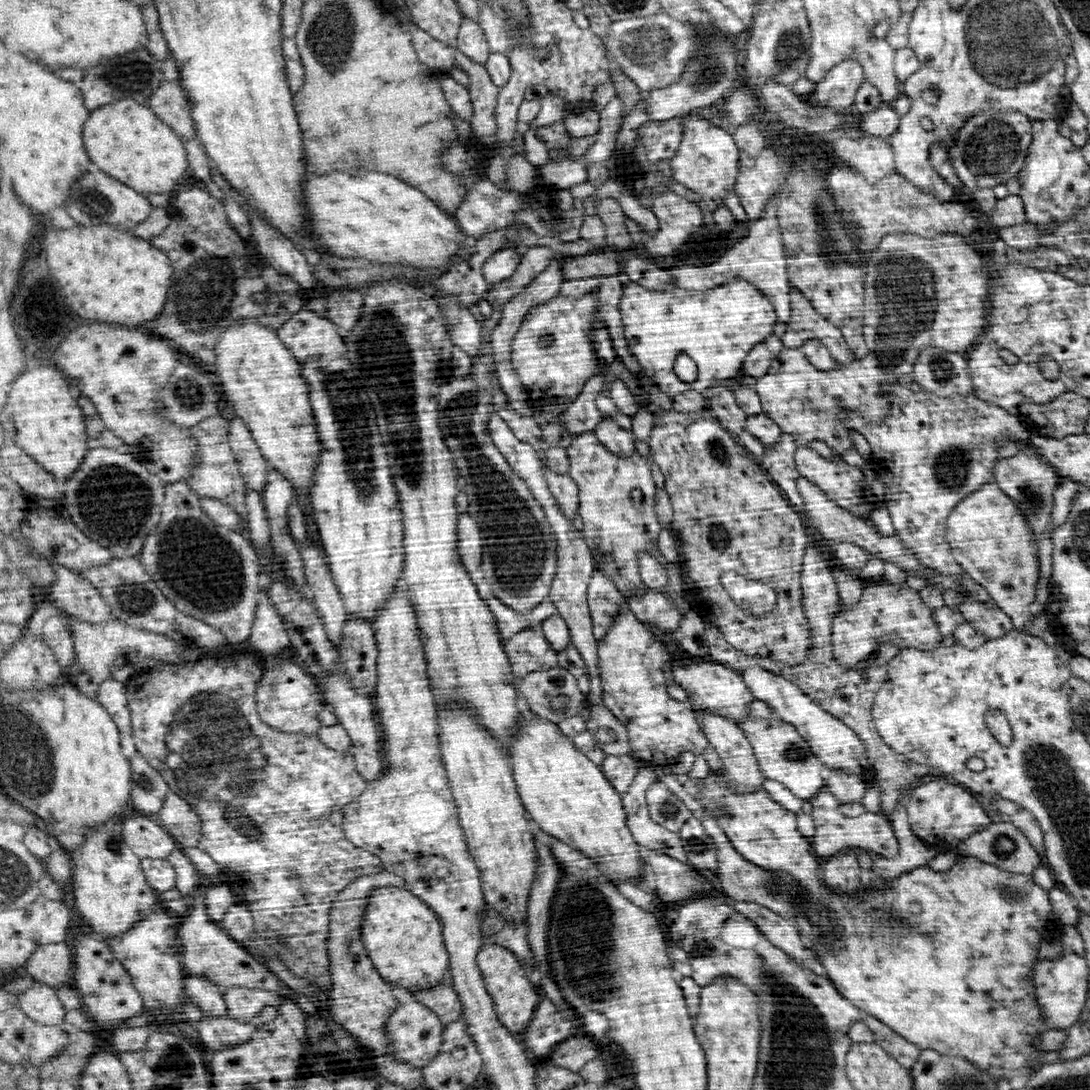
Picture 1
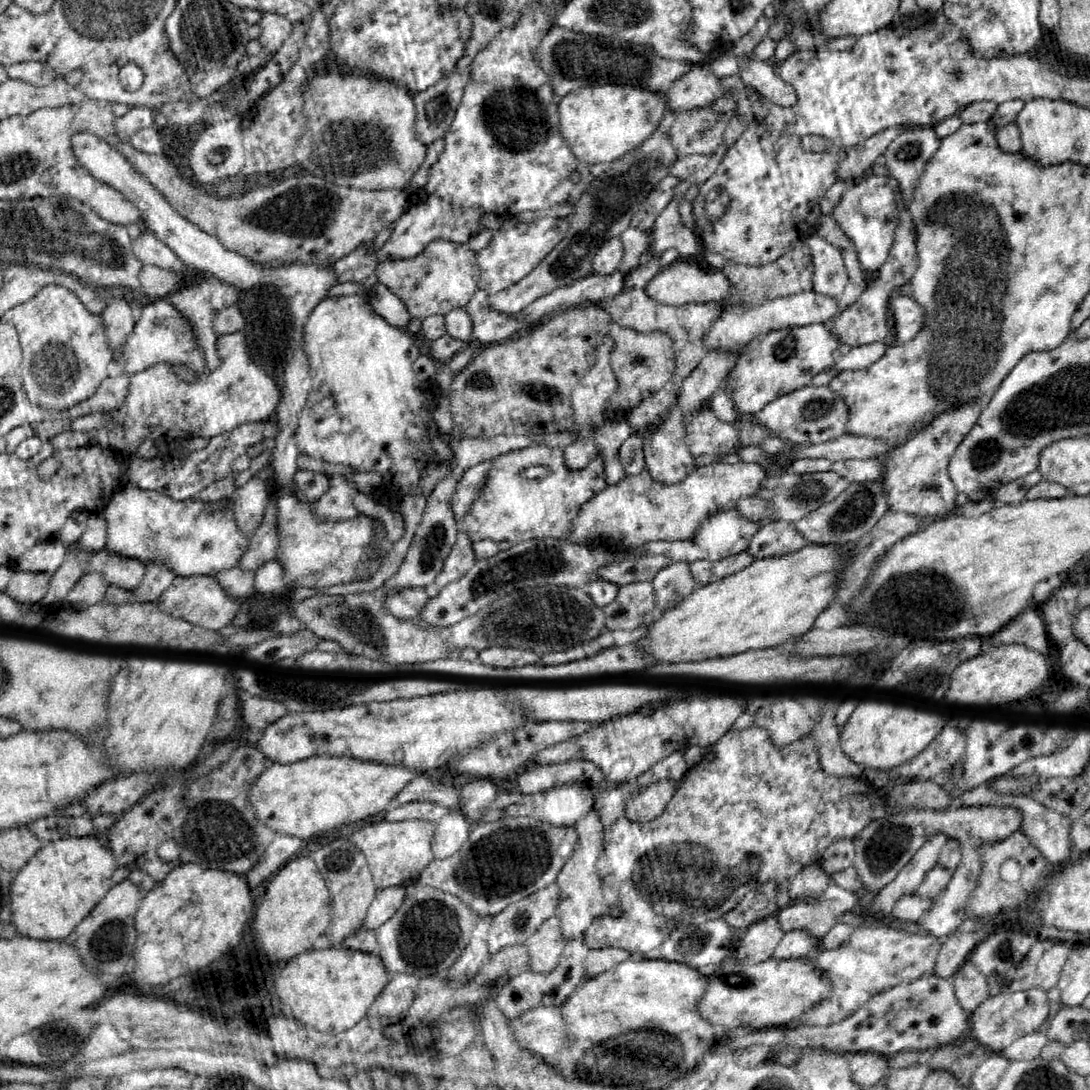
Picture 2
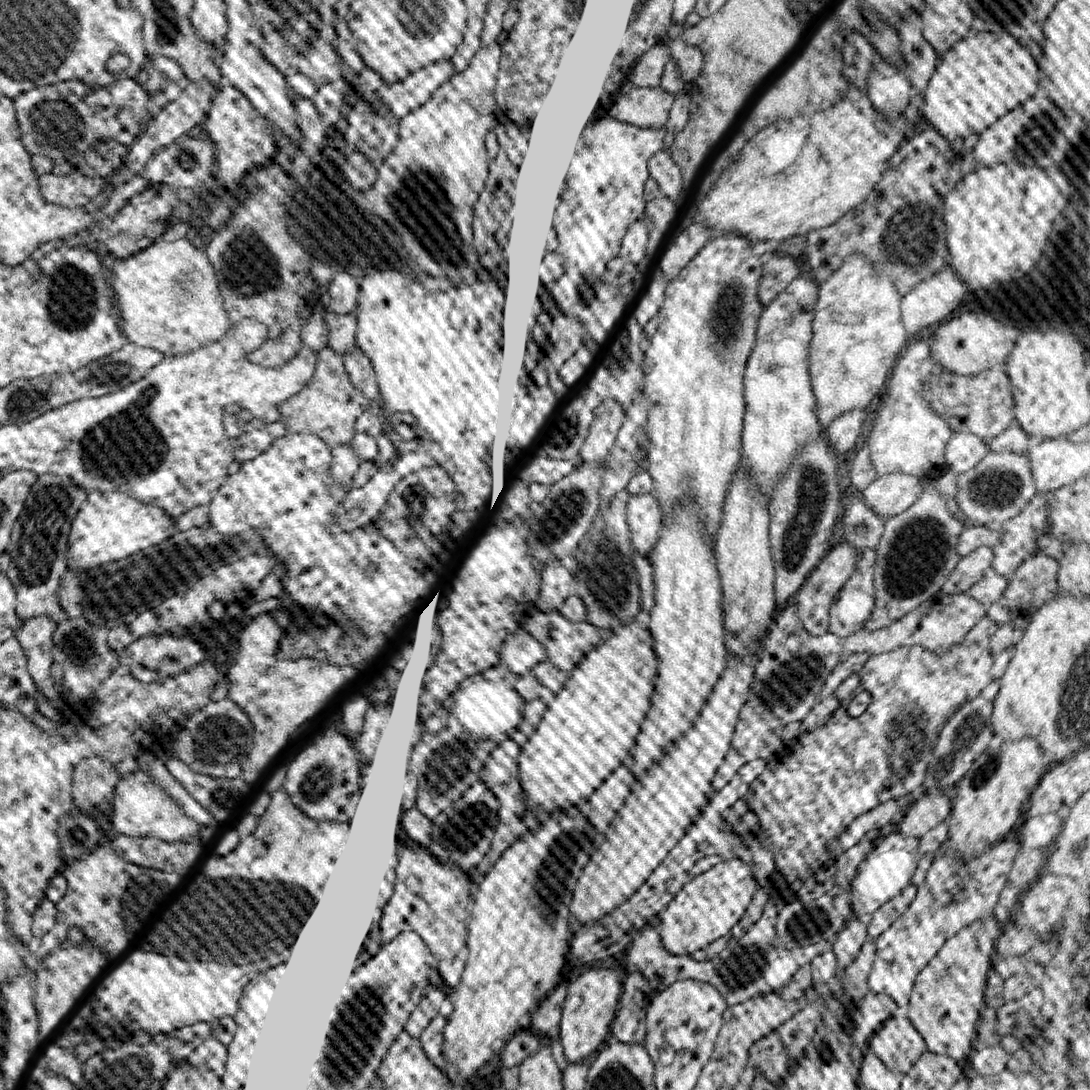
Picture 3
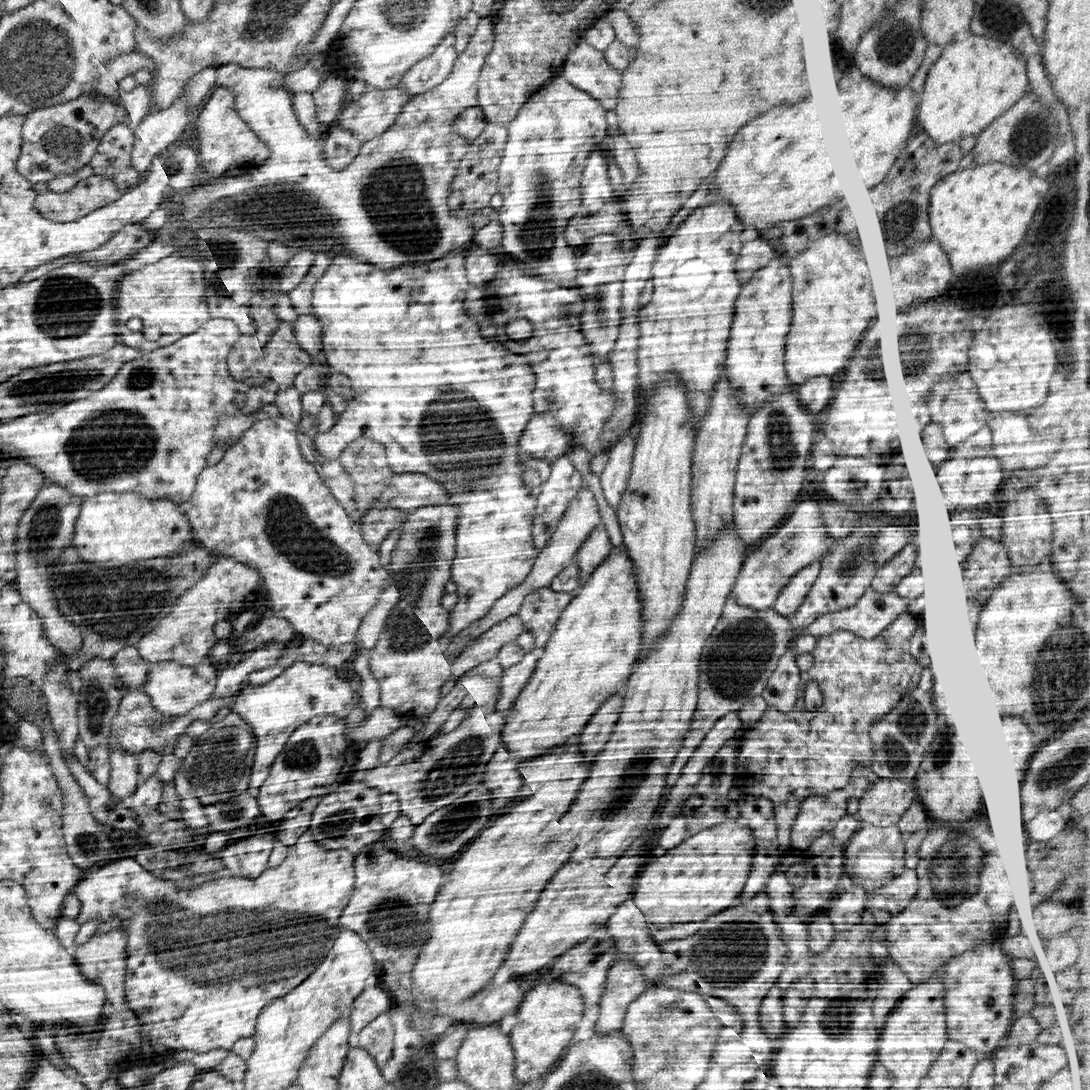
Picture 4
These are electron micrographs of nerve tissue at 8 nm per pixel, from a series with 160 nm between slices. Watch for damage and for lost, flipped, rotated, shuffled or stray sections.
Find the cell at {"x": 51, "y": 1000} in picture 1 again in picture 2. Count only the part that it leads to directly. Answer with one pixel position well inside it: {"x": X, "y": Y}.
{"x": 905, "y": 1084}

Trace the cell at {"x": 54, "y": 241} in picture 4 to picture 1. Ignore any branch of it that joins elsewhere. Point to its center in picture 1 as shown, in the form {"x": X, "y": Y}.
{"x": 1055, "y": 182}

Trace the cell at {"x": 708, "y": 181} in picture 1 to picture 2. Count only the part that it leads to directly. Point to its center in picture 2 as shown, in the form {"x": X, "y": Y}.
{"x": 161, "y": 335}

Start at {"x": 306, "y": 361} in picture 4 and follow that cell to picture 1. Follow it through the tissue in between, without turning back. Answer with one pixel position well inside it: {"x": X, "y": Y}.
{"x": 918, "y": 293}

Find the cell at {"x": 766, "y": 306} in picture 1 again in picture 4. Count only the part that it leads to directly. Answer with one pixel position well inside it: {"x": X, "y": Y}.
{"x": 445, "y": 406}

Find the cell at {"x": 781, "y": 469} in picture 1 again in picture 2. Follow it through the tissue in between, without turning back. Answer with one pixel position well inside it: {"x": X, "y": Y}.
{"x": 489, "y": 326}

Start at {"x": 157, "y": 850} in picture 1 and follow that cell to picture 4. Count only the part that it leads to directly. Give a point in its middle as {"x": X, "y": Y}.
{"x": 883, "y": 806}

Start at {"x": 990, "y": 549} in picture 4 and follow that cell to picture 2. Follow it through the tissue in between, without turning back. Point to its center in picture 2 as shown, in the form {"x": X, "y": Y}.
{"x": 527, "y": 991}

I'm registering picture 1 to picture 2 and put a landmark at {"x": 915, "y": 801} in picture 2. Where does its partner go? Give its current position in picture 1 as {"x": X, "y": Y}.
{"x": 318, "y": 962}

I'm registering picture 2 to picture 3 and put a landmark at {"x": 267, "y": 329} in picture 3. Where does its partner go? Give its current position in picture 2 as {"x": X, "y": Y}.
{"x": 366, "y": 227}

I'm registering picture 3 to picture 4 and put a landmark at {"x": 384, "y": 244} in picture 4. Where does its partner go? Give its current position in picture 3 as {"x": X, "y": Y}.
{"x": 420, "y": 261}

